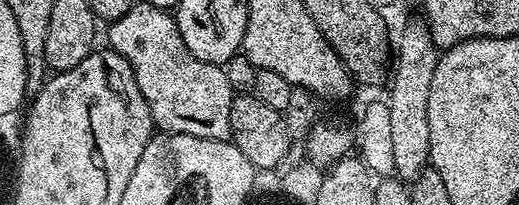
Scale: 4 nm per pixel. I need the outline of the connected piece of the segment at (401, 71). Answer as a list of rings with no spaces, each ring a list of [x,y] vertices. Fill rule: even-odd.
[[[421,20],[414,21],[406,30],[402,33],[402,38],[397,38],[396,41],[396,56],[392,61],[392,77],[394,73],[394,82],[390,85],[390,97],[388,96],[388,115],[390,116],[390,129],[392,134],[392,152],[393,152],[393,164],[394,173],[397,175],[399,180],[402,181],[413,181],[415,178],[422,173],[422,171],[430,165],[430,132],[428,131],[428,91],[432,91],[432,75],[436,75],[436,63],[440,56],[439,49],[434,46],[434,40],[430,34],[429,27],[424,24]]]

